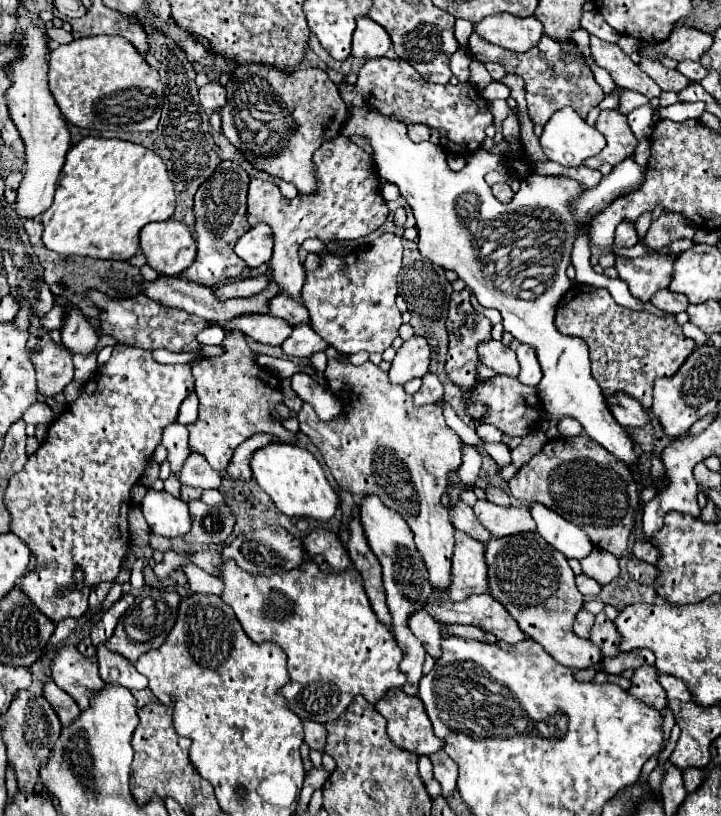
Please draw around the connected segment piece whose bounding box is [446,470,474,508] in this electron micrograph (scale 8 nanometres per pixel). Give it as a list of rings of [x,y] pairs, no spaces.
[[[454,470],[454,474],[448,474],[448,488],[446,488],[446,494],[450,498],[450,508],[454,508],[454,504],[460,500],[460,494],[464,490],[472,490],[474,484],[462,484],[458,480],[458,472]]]

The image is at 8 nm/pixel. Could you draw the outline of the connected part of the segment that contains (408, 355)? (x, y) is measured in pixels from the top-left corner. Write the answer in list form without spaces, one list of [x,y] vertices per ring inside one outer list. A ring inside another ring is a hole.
[[[412,336],[406,340],[392,360],[390,368],[390,382],[392,384],[406,384],[412,378],[422,378],[428,372],[430,364],[430,344],[424,336]]]

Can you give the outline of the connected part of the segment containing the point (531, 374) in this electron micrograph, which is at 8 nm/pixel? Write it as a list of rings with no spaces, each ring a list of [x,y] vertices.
[[[518,344],[516,354],[518,354],[518,362],[520,362],[518,380],[528,386],[538,386],[538,382],[542,380],[542,370],[540,370],[538,358],[534,354],[534,348],[526,346],[526,344]]]

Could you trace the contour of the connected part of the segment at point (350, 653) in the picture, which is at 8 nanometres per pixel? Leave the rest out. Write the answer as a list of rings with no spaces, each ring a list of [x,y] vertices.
[[[188,550],[188,552],[168,552],[164,554],[164,562],[154,566],[154,572],[160,580],[166,580],[172,570],[182,566],[186,560],[200,566],[204,572],[220,578],[224,582],[222,600],[232,606],[238,622],[242,624],[248,638],[254,642],[272,640],[276,642],[288,656],[288,676],[290,682],[280,688],[280,694],[288,700],[290,708],[302,718],[310,718],[316,722],[330,722],[336,720],[352,702],[356,694],[362,694],[370,704],[380,700],[390,688],[402,688],[406,684],[406,676],[400,672],[398,664],[402,660],[402,650],[398,648],[394,634],[378,622],[374,610],[370,610],[370,600],[366,598],[362,576],[358,570],[350,568],[340,574],[326,574],[322,572],[312,560],[304,562],[300,568],[264,576],[264,574],[248,574],[234,560],[224,560],[222,552],[218,550]]]

